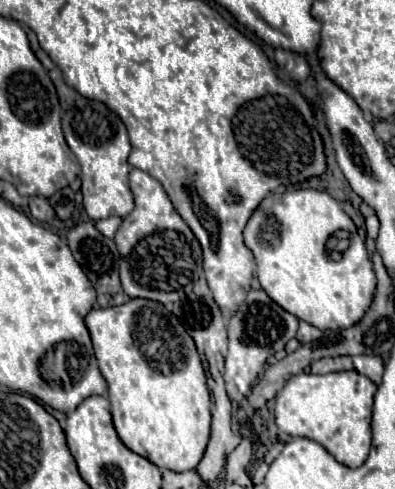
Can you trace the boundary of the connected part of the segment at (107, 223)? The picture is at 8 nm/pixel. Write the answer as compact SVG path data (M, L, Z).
M111 216L111 218L105 218L105 220L95 222L95 228L97 228L103 236L109 236L109 238L115 236L115 232L117 232L119 226L121 226L121 218L119 218L119 216Z

